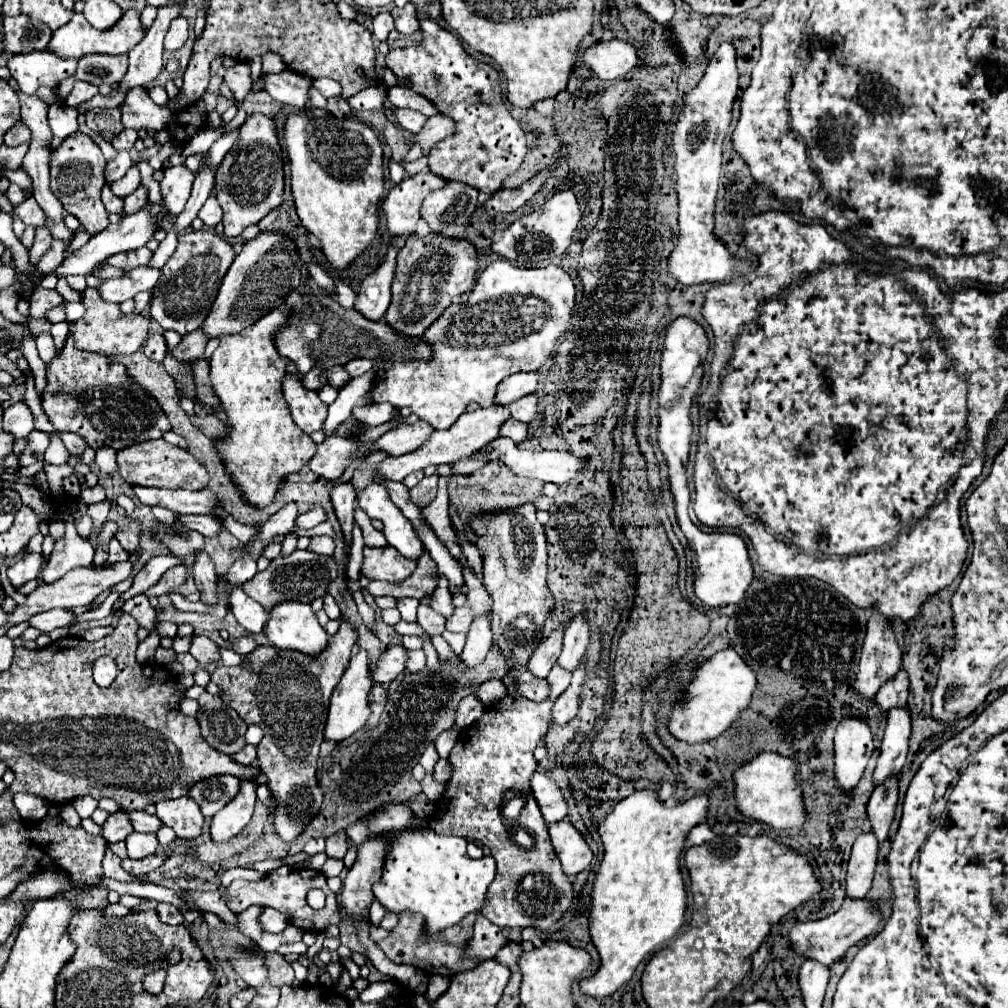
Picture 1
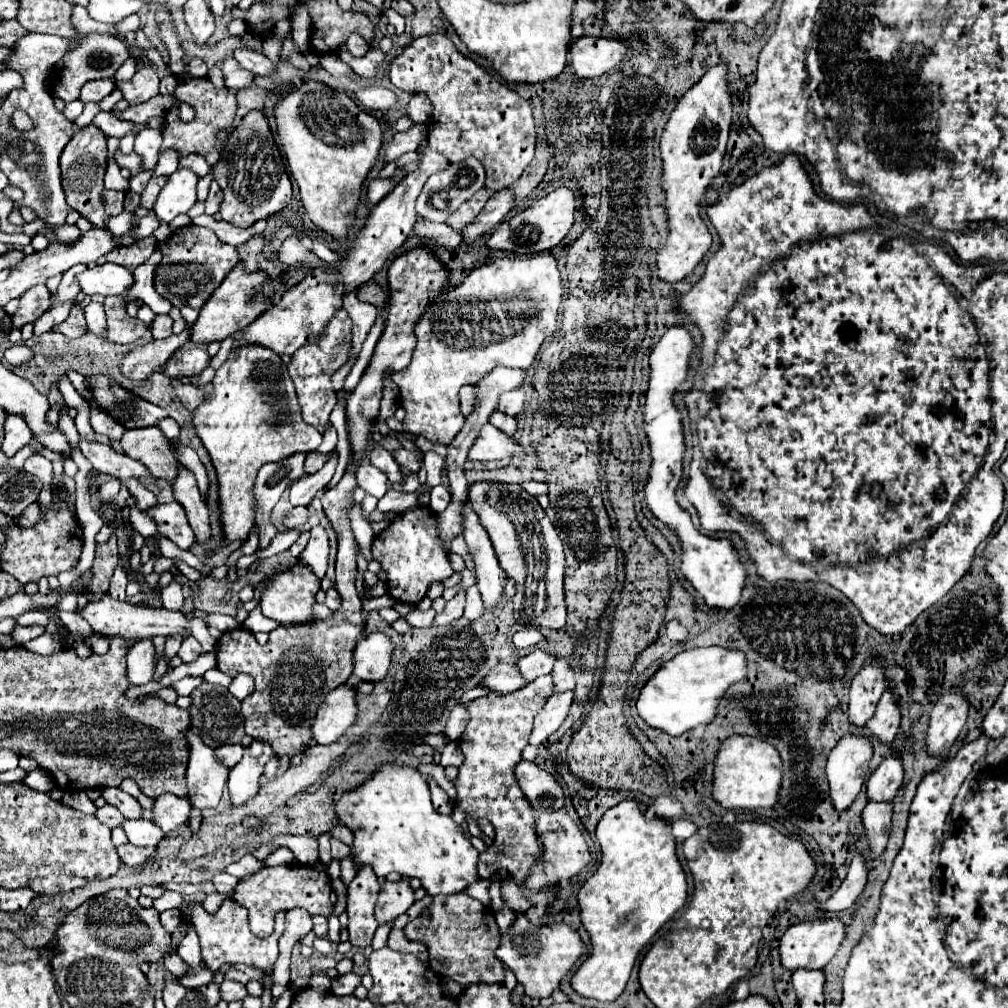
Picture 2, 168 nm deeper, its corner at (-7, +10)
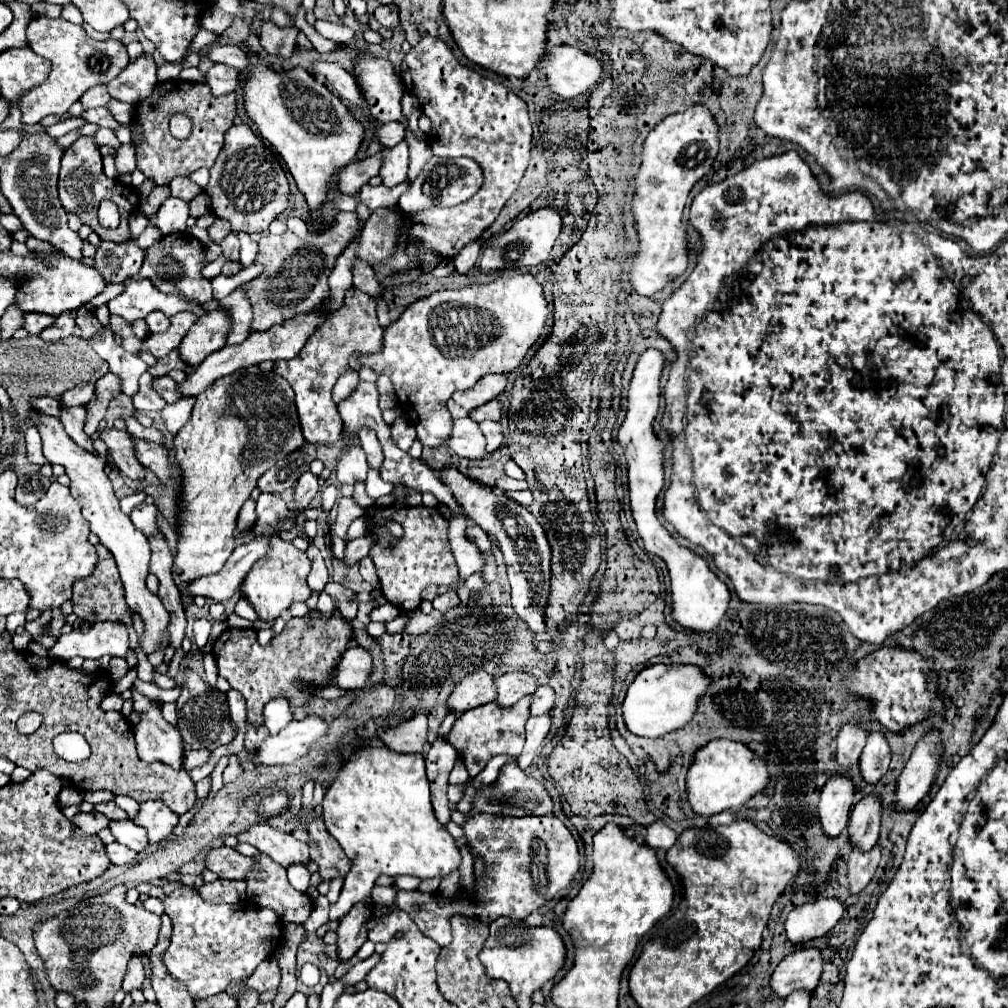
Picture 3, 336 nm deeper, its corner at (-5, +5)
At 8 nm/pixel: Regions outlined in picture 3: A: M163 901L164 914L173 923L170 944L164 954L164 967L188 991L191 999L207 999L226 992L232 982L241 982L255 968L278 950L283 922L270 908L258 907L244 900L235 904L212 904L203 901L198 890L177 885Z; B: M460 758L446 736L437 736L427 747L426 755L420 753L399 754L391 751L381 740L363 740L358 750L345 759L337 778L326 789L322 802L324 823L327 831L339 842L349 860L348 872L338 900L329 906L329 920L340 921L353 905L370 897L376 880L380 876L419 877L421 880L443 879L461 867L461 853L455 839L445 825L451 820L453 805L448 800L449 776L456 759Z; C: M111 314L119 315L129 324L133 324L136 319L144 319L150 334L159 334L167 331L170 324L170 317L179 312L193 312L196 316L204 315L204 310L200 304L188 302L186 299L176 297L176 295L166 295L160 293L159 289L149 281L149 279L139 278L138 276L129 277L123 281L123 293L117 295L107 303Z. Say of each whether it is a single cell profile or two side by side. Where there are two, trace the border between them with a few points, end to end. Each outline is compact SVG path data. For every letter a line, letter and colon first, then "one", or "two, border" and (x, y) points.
A: one
B: two, border (424, 756), (425, 776), (429, 783), (431, 810), (434, 816), (444, 825)
C: two, border (143, 318), (155, 310), (161, 311), (169, 318)

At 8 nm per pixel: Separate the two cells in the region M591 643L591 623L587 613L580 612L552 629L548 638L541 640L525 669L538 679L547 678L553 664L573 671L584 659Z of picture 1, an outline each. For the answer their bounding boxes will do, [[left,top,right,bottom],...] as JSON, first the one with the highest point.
[[557,612,591,671],[525,619,570,679]]

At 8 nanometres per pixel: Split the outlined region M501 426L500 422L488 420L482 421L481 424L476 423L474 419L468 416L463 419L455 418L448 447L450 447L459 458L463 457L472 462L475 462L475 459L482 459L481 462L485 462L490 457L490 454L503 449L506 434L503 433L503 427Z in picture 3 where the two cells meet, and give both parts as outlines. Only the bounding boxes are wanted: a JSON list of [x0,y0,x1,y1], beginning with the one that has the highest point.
[[448,417,489,462],[479,421,506,454]]

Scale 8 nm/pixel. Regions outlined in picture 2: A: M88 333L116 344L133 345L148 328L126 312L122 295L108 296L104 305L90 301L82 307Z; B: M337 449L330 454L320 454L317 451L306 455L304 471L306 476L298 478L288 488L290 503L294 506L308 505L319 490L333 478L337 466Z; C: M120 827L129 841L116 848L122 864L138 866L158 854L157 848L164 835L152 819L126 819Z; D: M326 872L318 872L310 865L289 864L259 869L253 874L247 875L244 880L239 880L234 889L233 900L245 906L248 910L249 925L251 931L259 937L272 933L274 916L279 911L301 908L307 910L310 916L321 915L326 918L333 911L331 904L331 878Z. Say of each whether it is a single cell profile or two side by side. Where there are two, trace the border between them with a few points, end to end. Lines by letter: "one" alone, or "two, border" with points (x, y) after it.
A: two, border (104, 305), (105, 322), (105, 339)
B: two, border (330, 454), (319, 469), (314, 473), (306, 475)
C: two, border (129, 843), (137, 846), (154, 846), (156, 848)
D: one

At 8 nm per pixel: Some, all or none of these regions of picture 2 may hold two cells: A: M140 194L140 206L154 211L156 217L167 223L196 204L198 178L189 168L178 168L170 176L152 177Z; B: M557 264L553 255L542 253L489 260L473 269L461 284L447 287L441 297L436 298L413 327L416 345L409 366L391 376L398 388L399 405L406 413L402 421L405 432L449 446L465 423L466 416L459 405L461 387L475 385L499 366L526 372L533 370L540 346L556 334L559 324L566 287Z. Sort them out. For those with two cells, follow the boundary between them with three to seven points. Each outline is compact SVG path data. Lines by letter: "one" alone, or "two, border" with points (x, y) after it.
A: two, border (168, 177), (160, 189), (152, 209)
B: one

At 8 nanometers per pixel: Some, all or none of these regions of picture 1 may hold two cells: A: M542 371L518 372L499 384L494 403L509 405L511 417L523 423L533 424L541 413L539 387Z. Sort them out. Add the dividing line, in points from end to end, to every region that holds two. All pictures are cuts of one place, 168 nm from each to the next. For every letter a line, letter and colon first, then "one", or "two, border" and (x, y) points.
A: two, border (537, 392), (523, 395), (509, 405)

